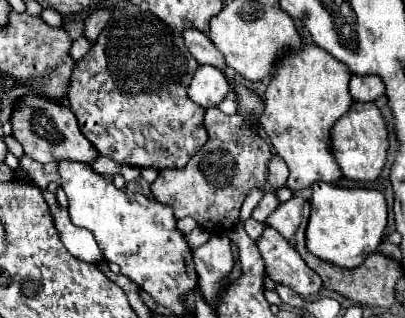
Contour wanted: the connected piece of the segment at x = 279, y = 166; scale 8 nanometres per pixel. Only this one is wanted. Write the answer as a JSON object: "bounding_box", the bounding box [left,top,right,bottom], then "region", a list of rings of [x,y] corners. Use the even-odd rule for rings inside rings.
{"bounding_box":[267,154,289,188],"region":[[[275,154],[275,156],[271,156],[271,160],[269,160],[269,164],[267,164],[267,170],[269,170],[267,180],[271,182],[271,186],[273,186],[273,188],[283,188],[285,182],[287,182],[287,176],[289,176],[287,164]]]}

